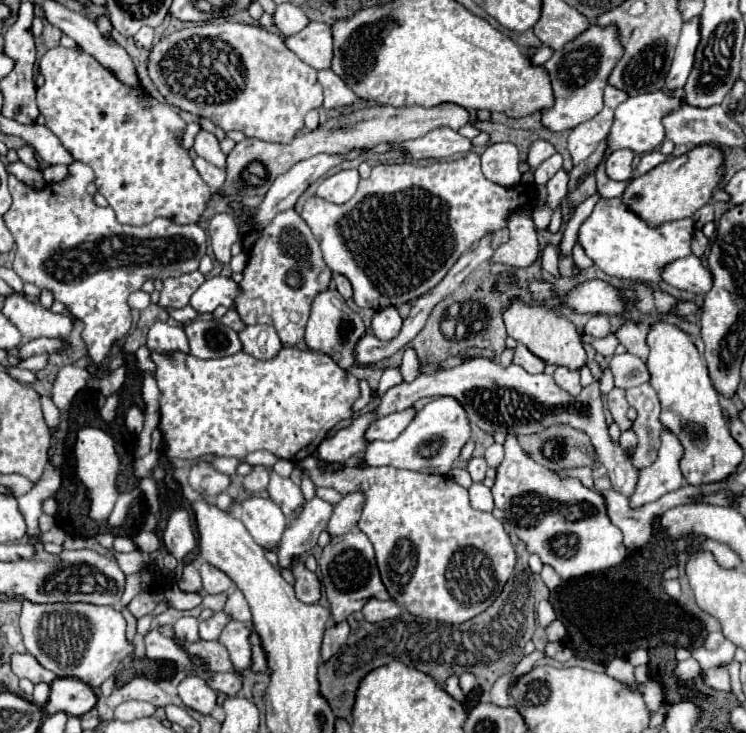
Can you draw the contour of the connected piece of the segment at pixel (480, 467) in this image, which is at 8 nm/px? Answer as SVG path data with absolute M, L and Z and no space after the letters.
M472 457L472 459L468 461L468 471L470 471L474 483L480 483L480 481L484 479L486 469L488 469L488 465L486 465L484 457Z

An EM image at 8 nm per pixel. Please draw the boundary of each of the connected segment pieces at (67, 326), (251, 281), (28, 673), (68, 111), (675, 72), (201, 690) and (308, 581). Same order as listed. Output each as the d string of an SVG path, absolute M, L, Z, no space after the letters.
M20 295L6 297L2 313L20 329L24 337L68 337L74 329L72 315L54 313L40 303L32 303Z
M296 209L278 213L264 229L262 237L250 249L250 259L240 281L240 297L236 299L236 311L246 325L272 325L276 327L284 347L296 345L304 339L306 321L310 317L310 305L316 293L330 285L332 271L322 259L318 241L310 227Z
M14 653L10 657L10 667L18 677L26 677L32 683L40 683L40 681L52 683L56 679L56 673L42 667L38 663L38 659L34 655L30 655L30 653Z
M54 47L40 59L38 69L46 79L36 91L38 109L46 117L46 127L62 141L76 161L94 169L98 193L106 197L120 223L146 225L156 217L166 217L174 219L174 223L186 225L200 219L212 191L194 169L188 151L178 145L178 135L186 121L176 109L156 99L140 99L136 91L122 85L94 57L80 49Z
M692 17L682 25L682 35L676 47L676 55L674 55L670 73L666 77L666 87L670 91L684 87L688 73L692 71L692 65L694 65L694 53L698 43L700 43L700 17Z
M188 675L180 685L178 685L178 695L184 701L186 707L202 713L202 715L210 715L214 711L214 707L218 705L218 695L216 691L212 691L200 677L196 675Z
M294 559L292 565L290 565L290 571L296 579L294 583L294 591L296 591L296 597L302 601L302 603L308 603L308 605L314 605L320 601L320 581L316 577L316 573L308 571L306 565L300 561L300 559Z

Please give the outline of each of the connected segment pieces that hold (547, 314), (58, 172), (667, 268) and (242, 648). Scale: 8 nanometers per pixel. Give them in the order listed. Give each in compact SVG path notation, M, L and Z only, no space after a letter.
M514 297L510 299L506 311L504 311L504 323L506 331L512 339L524 343L536 357L540 357L544 363L554 365L566 365L568 369L578 369L586 363L586 353L582 349L582 341L578 337L576 327L558 315L554 309L544 305L528 305L522 299Z
M48 165L42 175L44 175L46 183L56 183L56 181L64 181L70 173L68 173L66 165Z
M688 255L664 265L662 279L676 289L702 295L708 293L708 289L712 287L712 275L708 273L708 269L704 269L704 265L696 255Z
M230 621L222 629L222 635L220 635L220 643L228 649L230 659L238 671L248 669L252 663L248 635L250 635L250 627L246 623L240 623L240 621Z

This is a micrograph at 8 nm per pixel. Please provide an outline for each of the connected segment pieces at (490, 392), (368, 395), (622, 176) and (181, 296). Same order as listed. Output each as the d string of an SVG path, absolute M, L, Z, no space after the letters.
M484 357L470 359L470 361L462 363L460 367L454 367L448 371L438 371L434 375L418 375L412 383L402 381L400 385L394 385L392 389L388 389L382 395L378 407L358 413L348 427L340 429L334 437L324 439L318 447L318 457L322 457L324 461L330 461L330 463L346 461L348 457L362 453L370 445L370 441L366 439L366 431L374 421L378 421L380 417L386 417L394 411L402 411L402 409L414 405L422 397L442 397L442 395L456 397L464 405L470 423L476 423L482 431L486 431L490 435L494 435L494 433L506 433L506 435L538 433L550 425L568 425L572 429L584 431L596 449L598 461L608 469L612 487L618 493L632 497L636 483L638 483L640 469L634 467L632 455L626 449L622 449L618 441L610 439L598 383L584 387L580 391L580 395L572 397L568 391L564 391L554 381L552 375L546 375L546 373L530 375L520 365L512 363L508 367L502 367L496 361L484 359Z
M360 380L359 386L361 390L361 396L356 400L352 407L354 412L361 411L372 400L372 391L367 381Z
M618 149L614 153L608 155L606 159L606 173L610 179L616 181L628 181L634 177L634 169L632 169L632 159L634 159L634 151L632 149Z
M192 271L188 275L180 277L168 277L164 279L164 287L160 291L160 307L184 307L188 305L192 293L204 283L204 277L200 277L200 271Z

